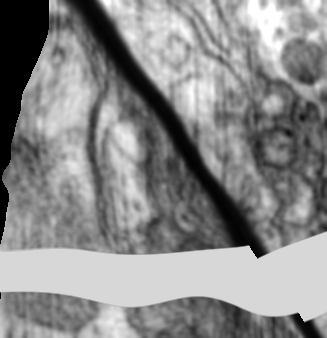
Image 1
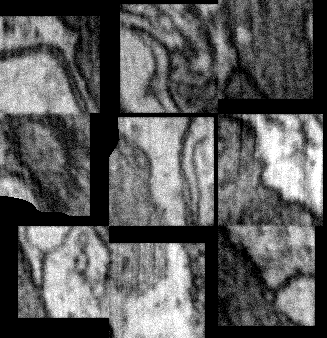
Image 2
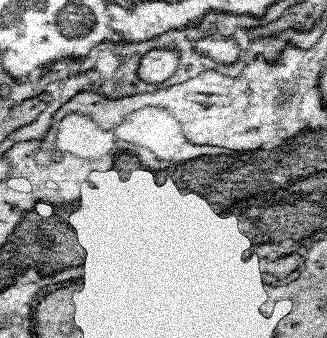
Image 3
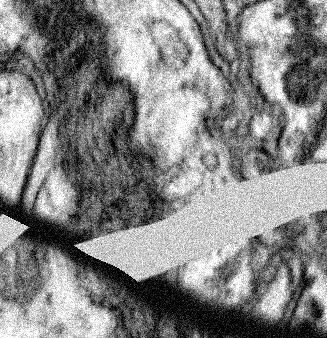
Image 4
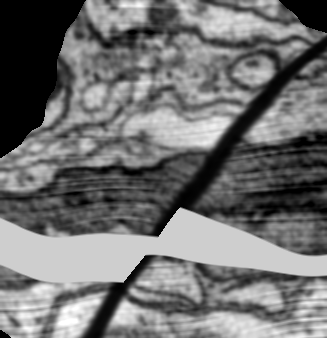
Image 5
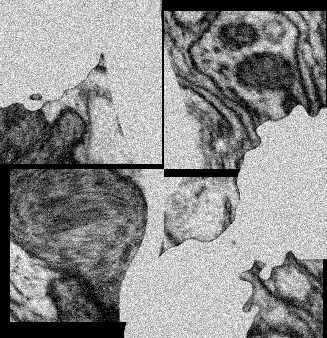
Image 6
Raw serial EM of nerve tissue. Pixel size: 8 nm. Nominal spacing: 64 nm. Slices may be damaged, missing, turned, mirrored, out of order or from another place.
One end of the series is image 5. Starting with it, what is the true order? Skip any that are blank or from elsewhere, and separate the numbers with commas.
5, 2, 3, 1, 4, 6

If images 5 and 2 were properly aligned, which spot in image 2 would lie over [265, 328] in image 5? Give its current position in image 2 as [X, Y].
[184, 296]

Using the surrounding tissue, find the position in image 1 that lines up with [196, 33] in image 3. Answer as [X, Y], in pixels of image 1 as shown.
[321, 183]

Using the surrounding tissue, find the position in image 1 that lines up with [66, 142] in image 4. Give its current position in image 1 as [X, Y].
[121, 106]

